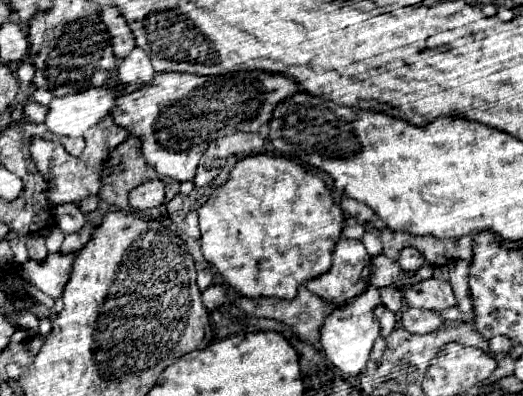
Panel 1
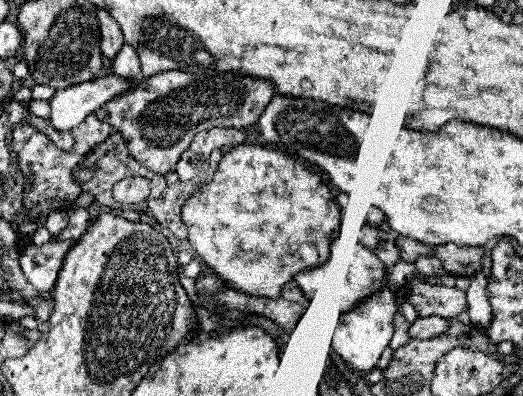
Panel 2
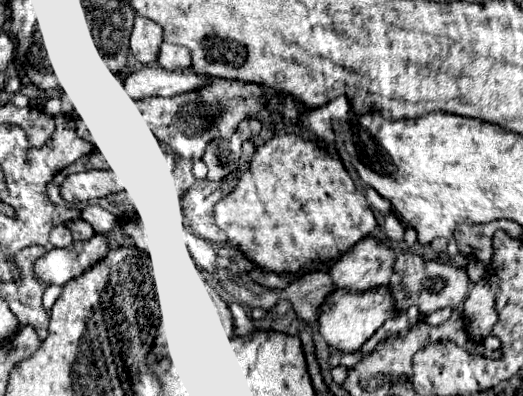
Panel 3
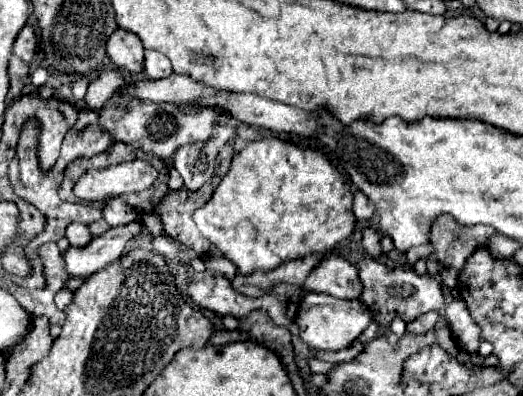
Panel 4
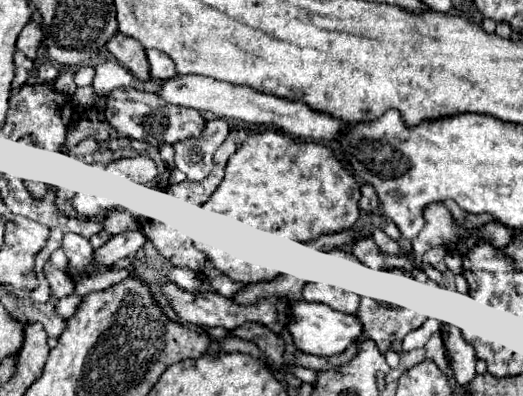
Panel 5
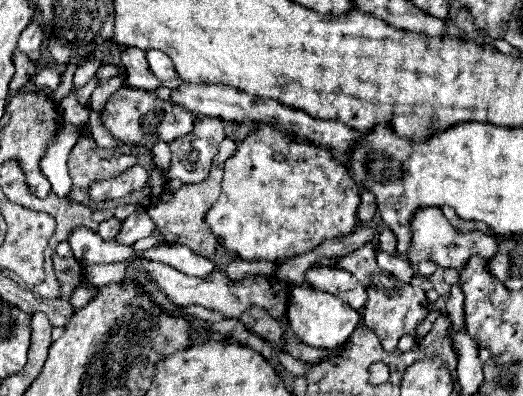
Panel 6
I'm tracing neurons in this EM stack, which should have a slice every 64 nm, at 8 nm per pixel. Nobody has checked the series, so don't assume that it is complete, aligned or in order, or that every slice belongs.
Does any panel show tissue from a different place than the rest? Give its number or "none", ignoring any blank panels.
none

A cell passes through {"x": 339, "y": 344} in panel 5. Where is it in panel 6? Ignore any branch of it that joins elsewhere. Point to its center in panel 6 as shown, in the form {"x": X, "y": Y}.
{"x": 321, "y": 320}

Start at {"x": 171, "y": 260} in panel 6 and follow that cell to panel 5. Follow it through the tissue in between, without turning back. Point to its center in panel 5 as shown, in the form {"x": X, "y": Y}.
{"x": 186, "y": 280}

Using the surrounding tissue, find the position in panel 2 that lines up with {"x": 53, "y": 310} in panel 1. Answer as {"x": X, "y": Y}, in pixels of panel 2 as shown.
{"x": 44, "y": 307}

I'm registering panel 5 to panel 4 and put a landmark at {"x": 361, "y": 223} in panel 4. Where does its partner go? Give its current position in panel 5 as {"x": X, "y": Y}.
{"x": 365, "y": 214}

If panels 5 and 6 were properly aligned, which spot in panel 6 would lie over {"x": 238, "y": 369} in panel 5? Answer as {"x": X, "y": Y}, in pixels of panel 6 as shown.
{"x": 242, "y": 359}

